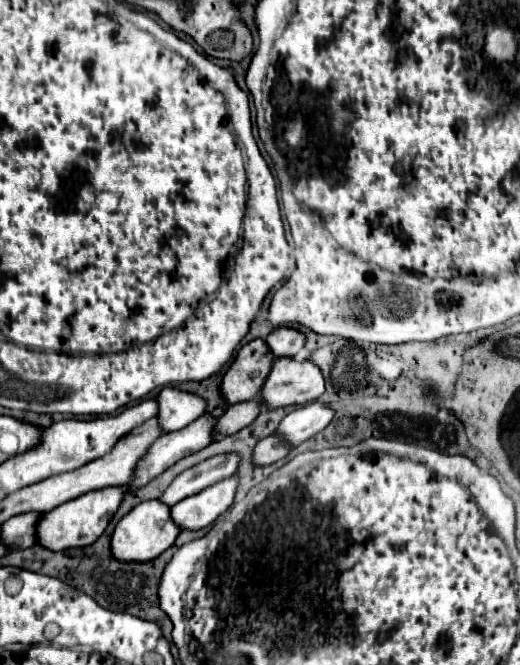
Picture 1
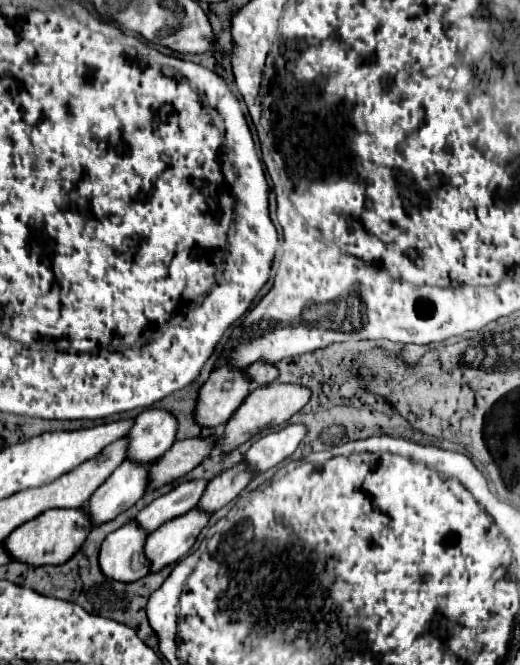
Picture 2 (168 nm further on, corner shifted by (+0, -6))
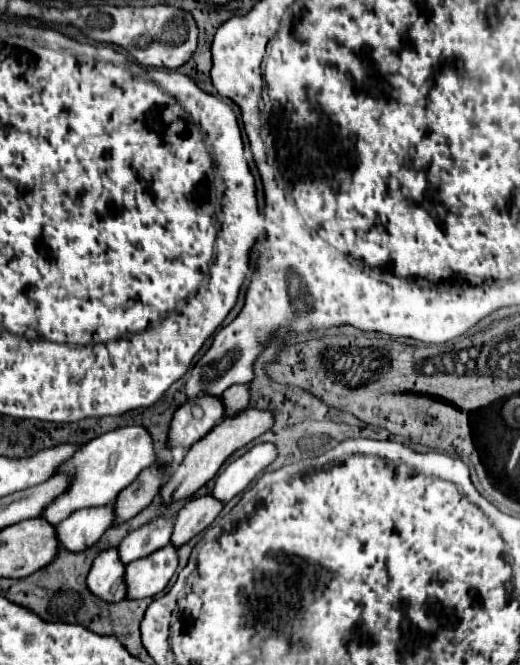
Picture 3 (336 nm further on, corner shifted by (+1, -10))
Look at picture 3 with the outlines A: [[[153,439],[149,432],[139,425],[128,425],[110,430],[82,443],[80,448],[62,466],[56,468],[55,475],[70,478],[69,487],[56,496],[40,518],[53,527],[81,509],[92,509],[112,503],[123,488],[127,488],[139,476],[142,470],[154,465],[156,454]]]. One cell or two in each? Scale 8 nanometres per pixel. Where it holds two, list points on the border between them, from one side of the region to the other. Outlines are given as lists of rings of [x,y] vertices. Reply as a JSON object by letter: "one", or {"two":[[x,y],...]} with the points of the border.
{"A":"one"}

